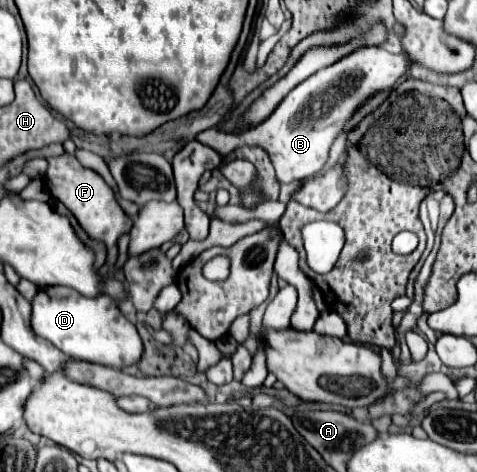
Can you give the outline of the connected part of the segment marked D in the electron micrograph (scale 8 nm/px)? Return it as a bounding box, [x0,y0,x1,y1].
[32,287,144,369]

